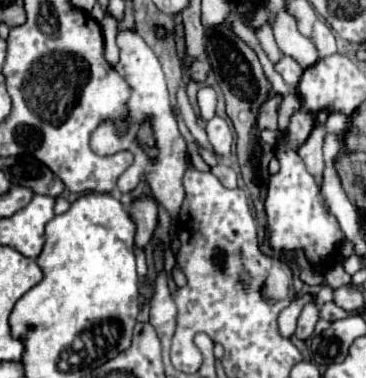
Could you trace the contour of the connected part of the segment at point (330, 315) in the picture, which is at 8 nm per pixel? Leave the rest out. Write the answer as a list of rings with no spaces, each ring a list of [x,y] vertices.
[[[324,303],[322,307],[320,307],[320,317],[324,319],[324,321],[336,321],[336,319],[344,319],[348,313],[344,311],[344,309],[340,309],[338,305],[334,305],[334,303]]]

